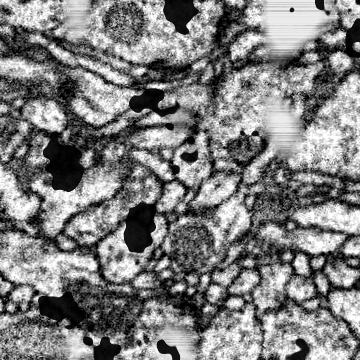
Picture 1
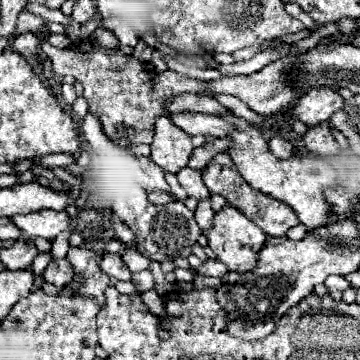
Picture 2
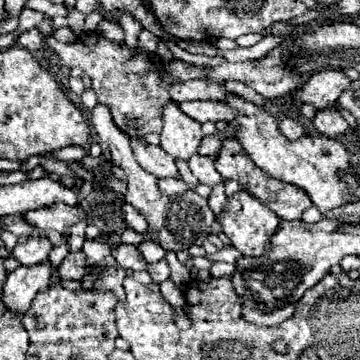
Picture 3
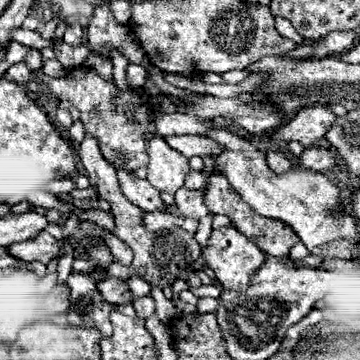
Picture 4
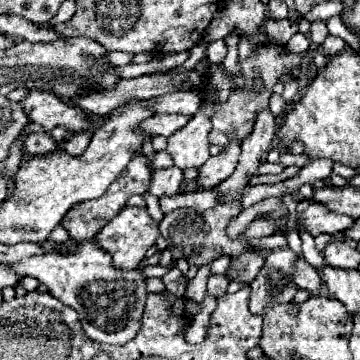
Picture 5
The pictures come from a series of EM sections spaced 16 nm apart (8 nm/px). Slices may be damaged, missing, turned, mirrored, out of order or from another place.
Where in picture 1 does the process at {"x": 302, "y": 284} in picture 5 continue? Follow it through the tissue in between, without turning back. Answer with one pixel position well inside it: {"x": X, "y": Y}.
{"x": 300, "y": 289}

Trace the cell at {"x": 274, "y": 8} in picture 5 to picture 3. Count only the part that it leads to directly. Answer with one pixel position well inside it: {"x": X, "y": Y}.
{"x": 87, "y": 0}

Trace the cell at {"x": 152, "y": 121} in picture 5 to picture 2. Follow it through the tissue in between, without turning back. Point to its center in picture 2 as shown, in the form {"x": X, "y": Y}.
{"x": 210, "y": 125}

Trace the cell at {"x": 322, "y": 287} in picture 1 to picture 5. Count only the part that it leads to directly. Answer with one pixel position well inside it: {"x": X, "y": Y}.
{"x": 314, "y": 258}

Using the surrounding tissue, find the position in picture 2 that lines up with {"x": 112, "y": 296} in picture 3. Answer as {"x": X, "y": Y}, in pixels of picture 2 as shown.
{"x": 94, "y": 304}

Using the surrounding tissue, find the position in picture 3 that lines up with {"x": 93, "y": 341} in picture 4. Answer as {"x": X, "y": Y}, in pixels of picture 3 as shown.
{"x": 108, "y": 308}

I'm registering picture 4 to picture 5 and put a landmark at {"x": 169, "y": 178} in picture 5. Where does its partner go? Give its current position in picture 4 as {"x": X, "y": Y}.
{"x": 188, "y": 199}

